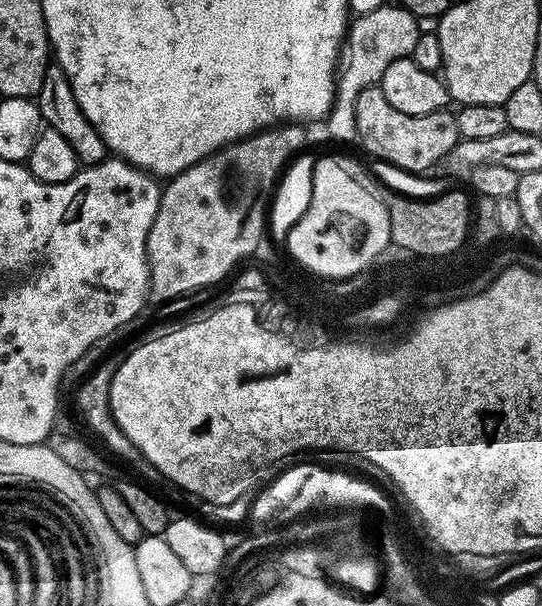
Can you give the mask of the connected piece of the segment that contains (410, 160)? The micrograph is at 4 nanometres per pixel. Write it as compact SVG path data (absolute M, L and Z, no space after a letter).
M378 86L367 88L362 90L362 94L358 94L356 111L356 135L359 143L364 143L364 148L370 155L377 156L404 172L424 172L427 168L434 167L439 160L443 161L452 151L452 147L462 139L455 115L451 111L417 116L402 114L402 110L394 110L394 106L386 102Z

